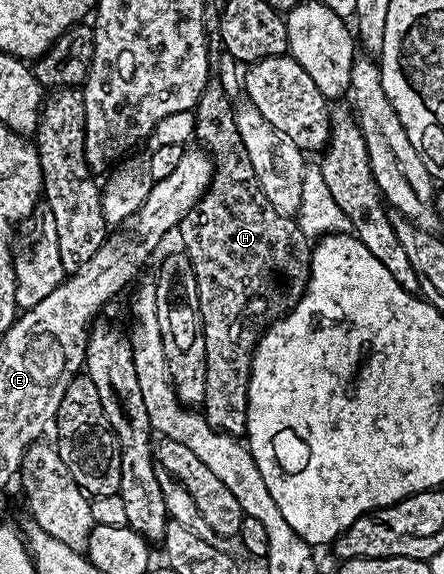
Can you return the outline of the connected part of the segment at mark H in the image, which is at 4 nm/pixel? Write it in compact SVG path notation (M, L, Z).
M211 78L204 93L200 93L194 106L194 135L203 151L210 156L214 172L202 200L182 219L182 243L184 253L190 259L196 273L196 293L200 297L200 317L204 333L204 353L206 354L206 401L204 414L212 426L227 435L242 437L248 425L248 381L250 362L254 356L254 346L266 328L283 315L288 314L300 301L306 291L310 276L310 252L312 241L300 229L297 218L272 209L268 197L256 181L256 169L248 161L248 149L236 129L235 104L218 78Z

